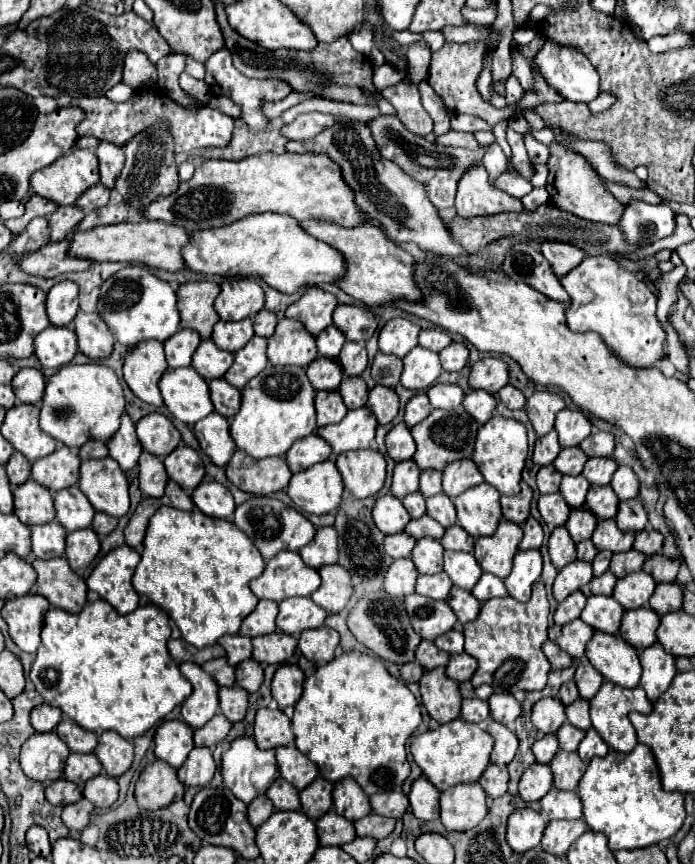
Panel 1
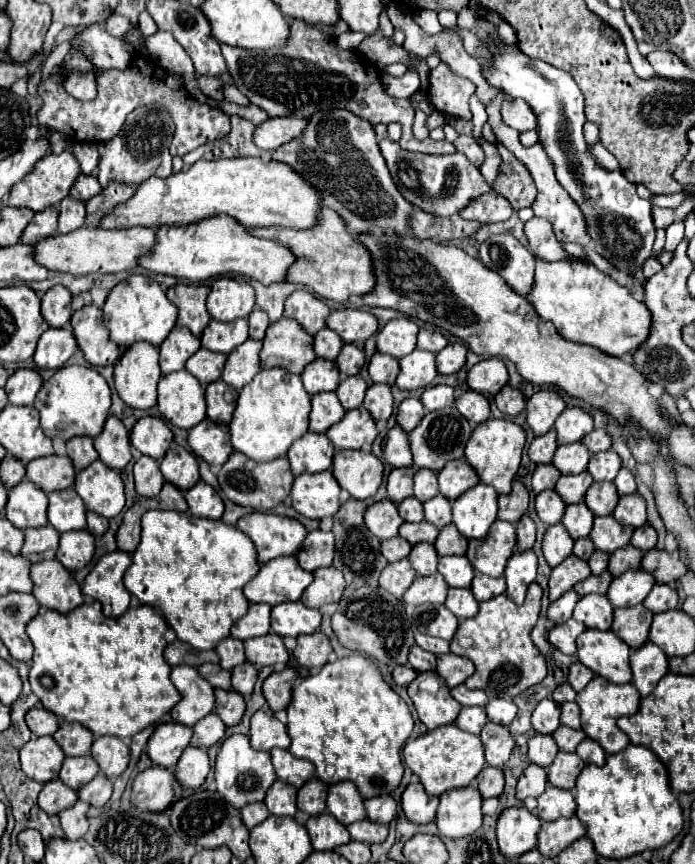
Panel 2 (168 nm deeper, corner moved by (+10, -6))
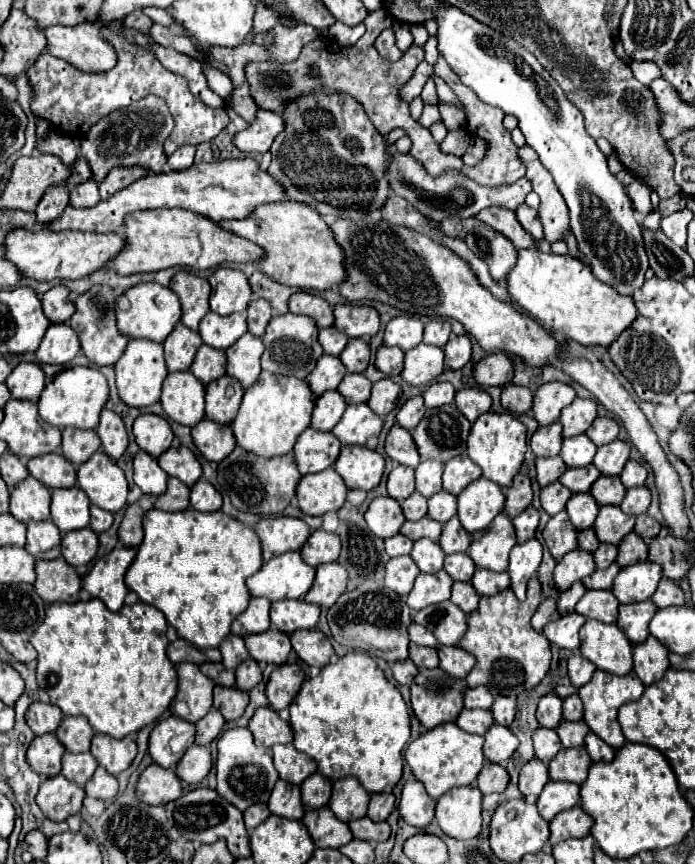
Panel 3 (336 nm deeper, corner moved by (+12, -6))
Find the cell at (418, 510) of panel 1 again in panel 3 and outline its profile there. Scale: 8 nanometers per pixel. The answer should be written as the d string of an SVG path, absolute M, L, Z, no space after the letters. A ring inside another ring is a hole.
M412 493L410 497L406 497L404 501L400 501L400 507L402 507L402 513L408 521L418 521L426 515L428 511L428 505L426 505L426 497L422 497L420 493Z

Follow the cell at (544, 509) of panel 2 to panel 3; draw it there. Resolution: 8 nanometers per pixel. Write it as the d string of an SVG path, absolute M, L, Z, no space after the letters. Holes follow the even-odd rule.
M556 481L556 483L552 483L552 485L548 485L548 487L544 487L544 489L540 491L540 505L542 505L542 509L544 509L550 517L554 517L556 513L564 511L566 501L570 499L570 495L572 495L572 493L570 493L564 485L560 485L560 483Z

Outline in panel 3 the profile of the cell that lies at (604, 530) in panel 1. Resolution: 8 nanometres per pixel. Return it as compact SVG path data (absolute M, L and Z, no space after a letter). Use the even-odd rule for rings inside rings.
M604 505L594 521L594 531L600 543L618 545L634 529L634 517L624 515L616 505Z

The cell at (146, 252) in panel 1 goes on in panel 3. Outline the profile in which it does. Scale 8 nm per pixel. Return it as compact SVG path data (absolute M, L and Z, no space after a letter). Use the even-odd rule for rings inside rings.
M48 227L42 229L16 229L6 237L6 257L20 269L24 277L32 277L36 281L52 281L52 279L82 279L98 269L104 269L108 261L112 261L120 251L126 249L126 237L118 233L80 233L80 231L52 231Z

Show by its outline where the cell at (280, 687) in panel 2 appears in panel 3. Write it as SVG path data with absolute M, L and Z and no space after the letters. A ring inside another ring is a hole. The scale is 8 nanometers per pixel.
M284 663L270 673L266 683L266 697L274 711L282 711L292 703L300 685L304 681L304 671L296 663Z

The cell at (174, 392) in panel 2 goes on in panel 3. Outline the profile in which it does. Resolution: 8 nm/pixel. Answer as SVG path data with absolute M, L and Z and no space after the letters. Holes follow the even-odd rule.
M190 371L168 373L162 385L162 409L180 423L194 427L204 417L204 385Z

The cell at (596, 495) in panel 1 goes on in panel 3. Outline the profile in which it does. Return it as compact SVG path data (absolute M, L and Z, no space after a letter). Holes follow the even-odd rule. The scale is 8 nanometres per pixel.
M600 477L596 479L596 483L592 485L590 495L600 503L600 505L618 505L624 499L624 485L620 483L620 477L608 479L608 477Z

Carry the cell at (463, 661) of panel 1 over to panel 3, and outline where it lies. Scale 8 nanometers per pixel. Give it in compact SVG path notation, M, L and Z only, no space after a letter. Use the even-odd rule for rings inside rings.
M450 645L450 647L438 647L438 657L440 657L440 667L452 675L454 679L464 679L470 669L474 667L476 659L468 653L464 653L460 647Z

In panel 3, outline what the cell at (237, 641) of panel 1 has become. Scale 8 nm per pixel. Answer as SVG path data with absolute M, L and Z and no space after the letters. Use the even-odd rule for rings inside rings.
M228 635L220 645L220 653L222 653L222 665L226 669L236 669L248 657L244 639L238 635Z

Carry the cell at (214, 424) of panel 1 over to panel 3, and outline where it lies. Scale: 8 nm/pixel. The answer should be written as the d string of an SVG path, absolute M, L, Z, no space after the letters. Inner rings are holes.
M202 419L192 427L192 439L198 451L208 459L220 463L236 447L230 425L220 425L210 419Z

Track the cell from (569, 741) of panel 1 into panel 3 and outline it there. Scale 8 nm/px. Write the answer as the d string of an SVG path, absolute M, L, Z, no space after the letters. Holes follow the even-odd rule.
M560 721L560 725L556 727L556 733L562 741L562 747L582 747L584 743L584 737L588 733L588 725L584 721L576 721L576 723L570 723L570 721Z

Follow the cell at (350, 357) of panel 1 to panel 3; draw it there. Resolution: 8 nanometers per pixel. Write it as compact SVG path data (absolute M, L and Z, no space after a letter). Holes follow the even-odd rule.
M350 339L348 347L344 347L340 361L348 369L348 373L364 373L370 361L370 347L364 339Z

